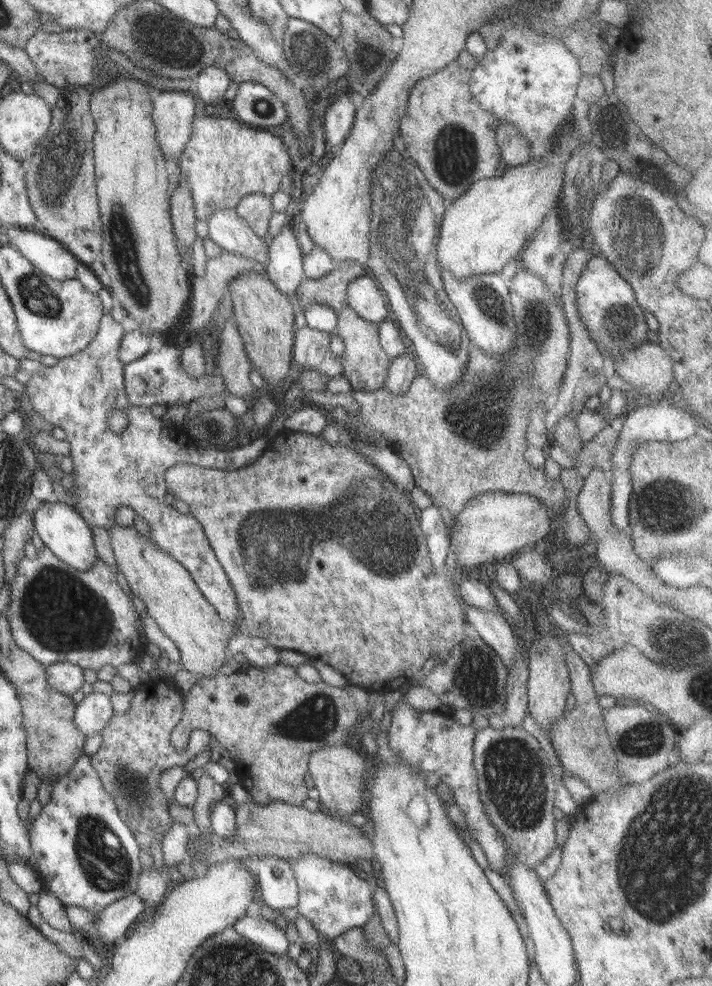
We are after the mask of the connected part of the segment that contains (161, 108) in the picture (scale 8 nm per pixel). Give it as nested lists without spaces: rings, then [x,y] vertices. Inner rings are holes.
[[[182,91],[152,93],[152,118],[156,126],[156,140],[164,158],[178,161],[188,144],[196,104],[192,94]]]

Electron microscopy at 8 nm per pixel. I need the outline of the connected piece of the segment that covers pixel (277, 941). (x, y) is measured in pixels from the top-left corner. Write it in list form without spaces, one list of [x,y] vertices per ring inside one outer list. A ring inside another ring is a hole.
[[[260,914],[255,916],[246,916],[239,919],[233,926],[243,938],[256,944],[260,949],[270,952],[271,954],[287,954],[291,945],[284,929],[277,928],[272,921],[265,920]]]

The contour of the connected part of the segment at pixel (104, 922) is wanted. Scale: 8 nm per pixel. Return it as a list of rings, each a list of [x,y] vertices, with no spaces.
[[[137,891],[106,906],[104,911],[97,914],[95,933],[90,940],[97,946],[101,944],[117,944],[128,935],[143,916],[145,910],[144,899]]]

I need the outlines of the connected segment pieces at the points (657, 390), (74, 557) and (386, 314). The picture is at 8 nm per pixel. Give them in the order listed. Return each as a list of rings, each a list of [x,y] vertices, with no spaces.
[[[644,342],[612,359],[615,374],[653,400],[668,390],[675,374],[672,357],[656,342]]]
[[[42,502],[32,515],[34,532],[40,536],[44,546],[48,547],[62,562],[71,568],[88,571],[97,562],[91,525],[72,507],[62,502]]]
[[[368,274],[348,283],[345,305],[372,324],[379,324],[390,317],[390,308],[383,297],[383,290],[380,290],[375,279]]]

